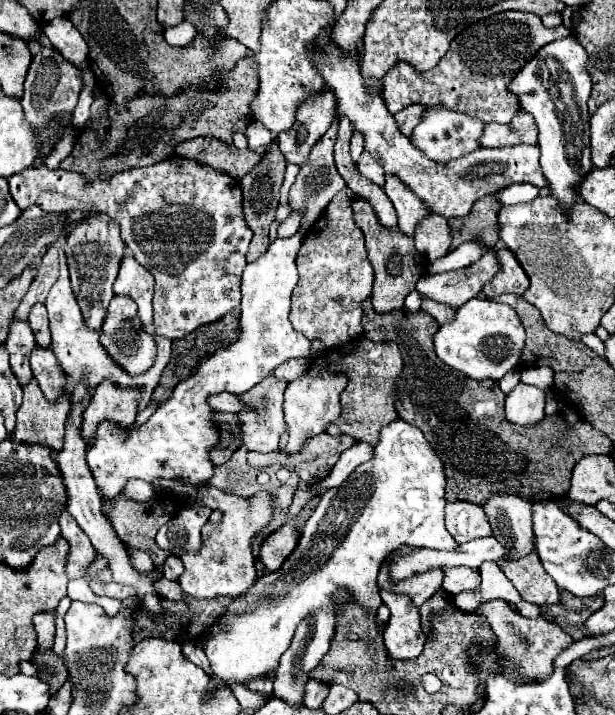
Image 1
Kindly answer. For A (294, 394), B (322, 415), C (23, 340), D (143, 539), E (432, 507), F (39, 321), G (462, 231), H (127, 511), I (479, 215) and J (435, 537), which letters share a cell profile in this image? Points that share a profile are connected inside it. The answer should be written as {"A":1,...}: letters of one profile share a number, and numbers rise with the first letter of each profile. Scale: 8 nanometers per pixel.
{"A":1,"B":1,"C":2,"D":3,"E":4,"F":5,"G":6,"H":3,"I":6,"J":4}

